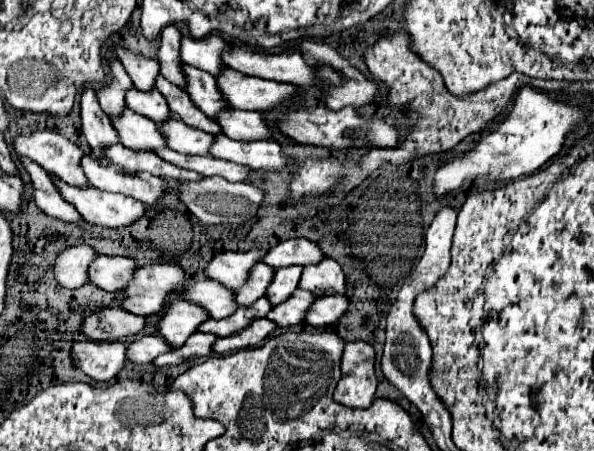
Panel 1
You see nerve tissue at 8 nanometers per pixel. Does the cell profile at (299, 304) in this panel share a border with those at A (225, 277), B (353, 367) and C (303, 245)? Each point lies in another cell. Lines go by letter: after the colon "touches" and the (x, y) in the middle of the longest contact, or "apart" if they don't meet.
A: apart
B: apart
C: apart

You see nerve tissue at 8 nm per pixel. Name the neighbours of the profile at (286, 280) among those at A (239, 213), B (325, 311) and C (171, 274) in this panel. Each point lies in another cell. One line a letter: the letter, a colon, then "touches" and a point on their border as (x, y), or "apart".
A: apart
B: apart
C: apart

